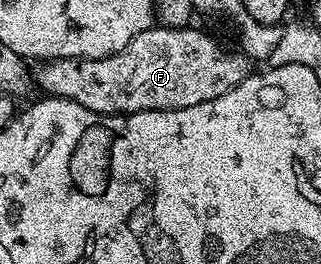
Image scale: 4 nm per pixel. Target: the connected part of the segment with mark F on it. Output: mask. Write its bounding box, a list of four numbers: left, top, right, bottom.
[33,24,249,114]

